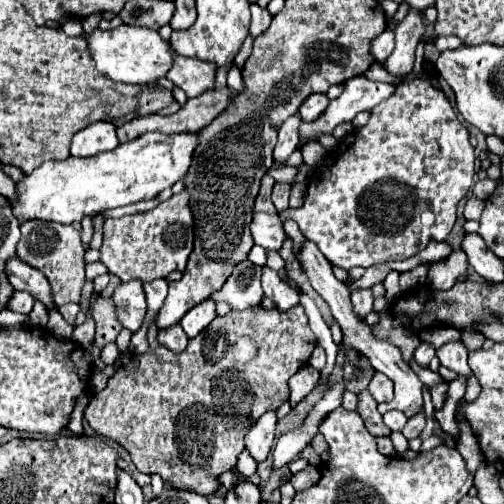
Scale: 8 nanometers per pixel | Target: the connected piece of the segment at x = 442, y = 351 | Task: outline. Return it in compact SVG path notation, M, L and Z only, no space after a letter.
M452 340L446 342L436 350L436 356L442 366L454 370L456 374L472 376L472 370L468 366L468 348L462 344L462 340Z

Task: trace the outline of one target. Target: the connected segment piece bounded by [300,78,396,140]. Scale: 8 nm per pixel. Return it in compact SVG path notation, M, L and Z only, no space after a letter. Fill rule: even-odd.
M352 78L344 84L342 96L336 100L330 100L320 122L312 122L312 126L302 122L300 136L318 140L322 134L330 134L338 124L350 122L358 112L372 110L382 100L390 98L394 90L396 88L392 84L374 82L368 78Z

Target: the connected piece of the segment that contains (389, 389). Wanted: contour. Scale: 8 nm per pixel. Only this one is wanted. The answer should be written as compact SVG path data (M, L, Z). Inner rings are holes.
M376 372L370 380L370 394L374 396L376 402L390 402L392 394L394 394L394 386L392 380L380 372Z

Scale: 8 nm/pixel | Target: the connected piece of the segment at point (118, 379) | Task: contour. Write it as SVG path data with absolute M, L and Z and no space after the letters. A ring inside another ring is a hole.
M258 306L216 316L212 324L208 324L196 338L188 342L182 354L174 354L162 346L158 342L158 331L154 320L148 326L150 348L144 354L132 354L132 358L131 354L126 354L117 366L109 365L104 370L104 374L112 378L102 392L92 396L88 408L84 410L84 418L98 436L110 438L124 446L138 472L158 474L176 490L210 496L218 490L220 474L236 466L238 454L242 452L244 434L250 430L250 426L264 412L280 408L290 398L288 378L300 368L308 366L308 358L316 348L316 336L312 334L308 320L298 320L298 330L292 330L292 318L264 318L264 310ZM242 336L254 340L258 350L256 356L246 364L238 364L232 354L232 346Z

